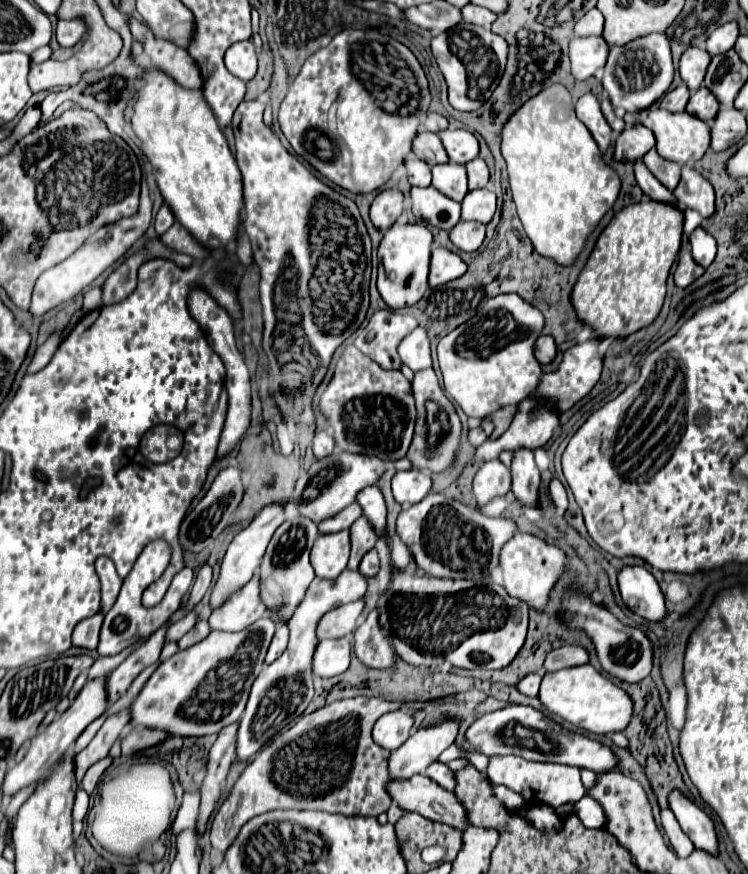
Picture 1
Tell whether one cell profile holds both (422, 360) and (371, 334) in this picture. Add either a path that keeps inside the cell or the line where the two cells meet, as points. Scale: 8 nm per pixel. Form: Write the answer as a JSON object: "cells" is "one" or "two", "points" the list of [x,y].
{"cells":"two","points":[[404,364],[402,358],[400,357],[398,347],[400,346],[400,343],[409,334],[411,334],[412,331],[415,331],[418,327],[422,325]]}

